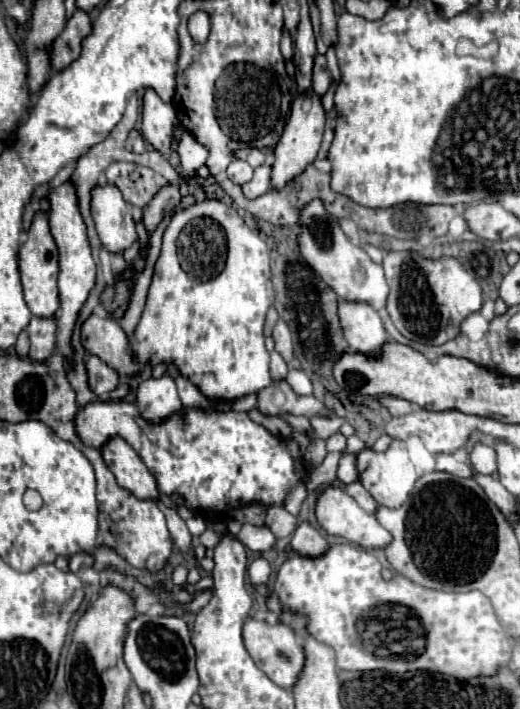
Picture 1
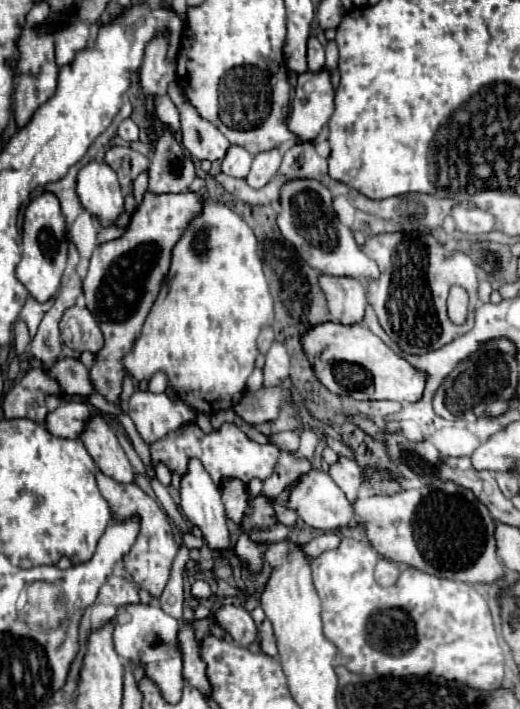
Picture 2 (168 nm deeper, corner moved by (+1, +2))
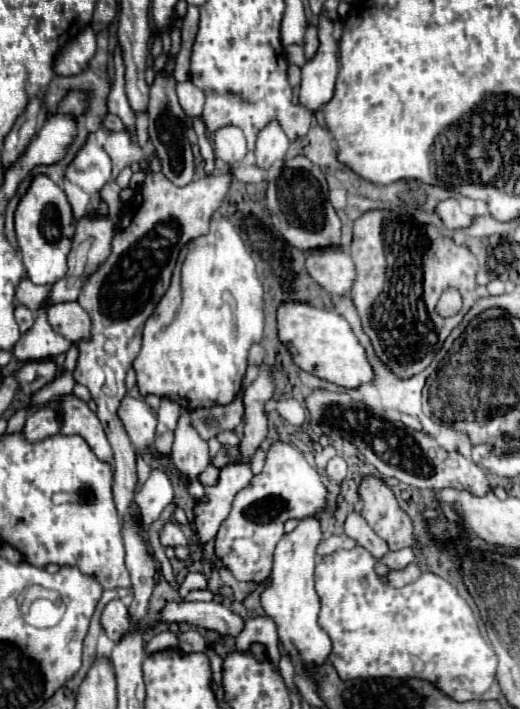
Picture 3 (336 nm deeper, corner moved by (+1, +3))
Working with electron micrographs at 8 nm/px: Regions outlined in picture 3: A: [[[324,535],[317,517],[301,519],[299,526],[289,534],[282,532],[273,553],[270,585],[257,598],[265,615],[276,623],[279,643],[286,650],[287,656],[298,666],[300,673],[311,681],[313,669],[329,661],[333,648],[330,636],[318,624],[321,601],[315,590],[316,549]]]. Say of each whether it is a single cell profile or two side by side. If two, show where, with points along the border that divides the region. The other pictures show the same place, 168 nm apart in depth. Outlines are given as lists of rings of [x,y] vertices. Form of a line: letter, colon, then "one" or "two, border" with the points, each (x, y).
A: one

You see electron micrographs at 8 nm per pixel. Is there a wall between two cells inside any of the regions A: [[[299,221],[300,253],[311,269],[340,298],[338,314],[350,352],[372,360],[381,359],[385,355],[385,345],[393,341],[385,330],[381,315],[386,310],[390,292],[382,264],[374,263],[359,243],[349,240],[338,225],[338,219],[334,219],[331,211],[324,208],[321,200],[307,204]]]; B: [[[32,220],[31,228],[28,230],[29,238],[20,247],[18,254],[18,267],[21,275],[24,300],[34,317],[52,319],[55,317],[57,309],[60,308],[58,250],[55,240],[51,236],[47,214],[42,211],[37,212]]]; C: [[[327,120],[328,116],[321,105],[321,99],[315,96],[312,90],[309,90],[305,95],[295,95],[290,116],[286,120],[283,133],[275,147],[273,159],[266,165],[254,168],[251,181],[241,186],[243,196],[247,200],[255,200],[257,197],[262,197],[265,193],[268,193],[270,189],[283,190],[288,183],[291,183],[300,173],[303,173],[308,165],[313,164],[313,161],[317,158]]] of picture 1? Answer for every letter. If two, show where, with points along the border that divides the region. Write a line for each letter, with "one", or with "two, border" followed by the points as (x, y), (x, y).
A: two, border (340, 300), (368, 303), (380, 313)
B: one
C: two, border (270, 161), (269, 186), (271, 188)

